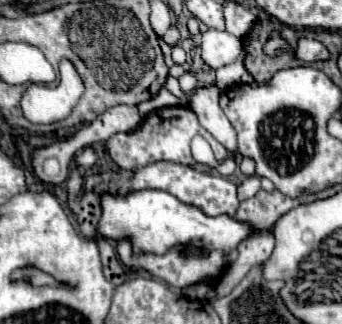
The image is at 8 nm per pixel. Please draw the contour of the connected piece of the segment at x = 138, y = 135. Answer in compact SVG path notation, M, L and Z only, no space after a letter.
M184 105L164 107L164 109L158 109L158 111L152 111L132 131L112 135L106 141L106 147L108 147L108 153L110 153L112 161L124 171L134 171L140 165L146 165L146 163L152 163L152 161L162 161L162 159L182 163L182 165L196 165L196 161L190 153L190 143L192 143L194 135L202 135L210 143L216 159L228 159L230 157L230 153L200 125L194 111L190 107L184 107Z

